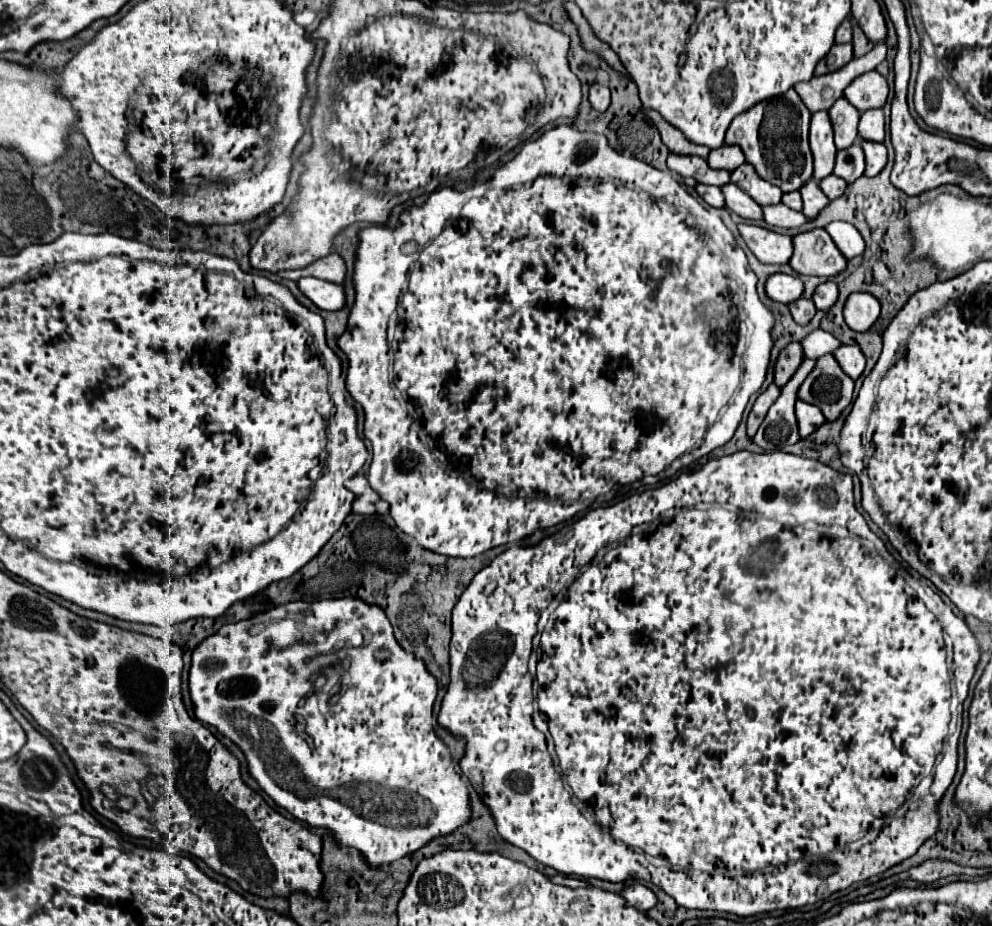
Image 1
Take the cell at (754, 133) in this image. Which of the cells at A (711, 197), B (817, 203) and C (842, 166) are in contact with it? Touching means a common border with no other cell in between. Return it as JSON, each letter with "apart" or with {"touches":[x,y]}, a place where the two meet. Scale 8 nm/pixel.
{"A":"apart","B":{"touches":[804,183]},"C":"apart"}

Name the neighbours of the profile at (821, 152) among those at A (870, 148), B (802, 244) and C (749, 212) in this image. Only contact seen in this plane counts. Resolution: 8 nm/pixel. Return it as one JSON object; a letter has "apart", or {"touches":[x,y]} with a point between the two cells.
{"A":"apart","B":"apart","C":"apart"}

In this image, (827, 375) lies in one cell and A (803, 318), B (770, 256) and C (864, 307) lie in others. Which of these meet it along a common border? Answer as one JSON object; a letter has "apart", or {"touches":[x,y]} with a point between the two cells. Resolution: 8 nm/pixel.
{"A":"apart","B":"apart","C":"apart"}

